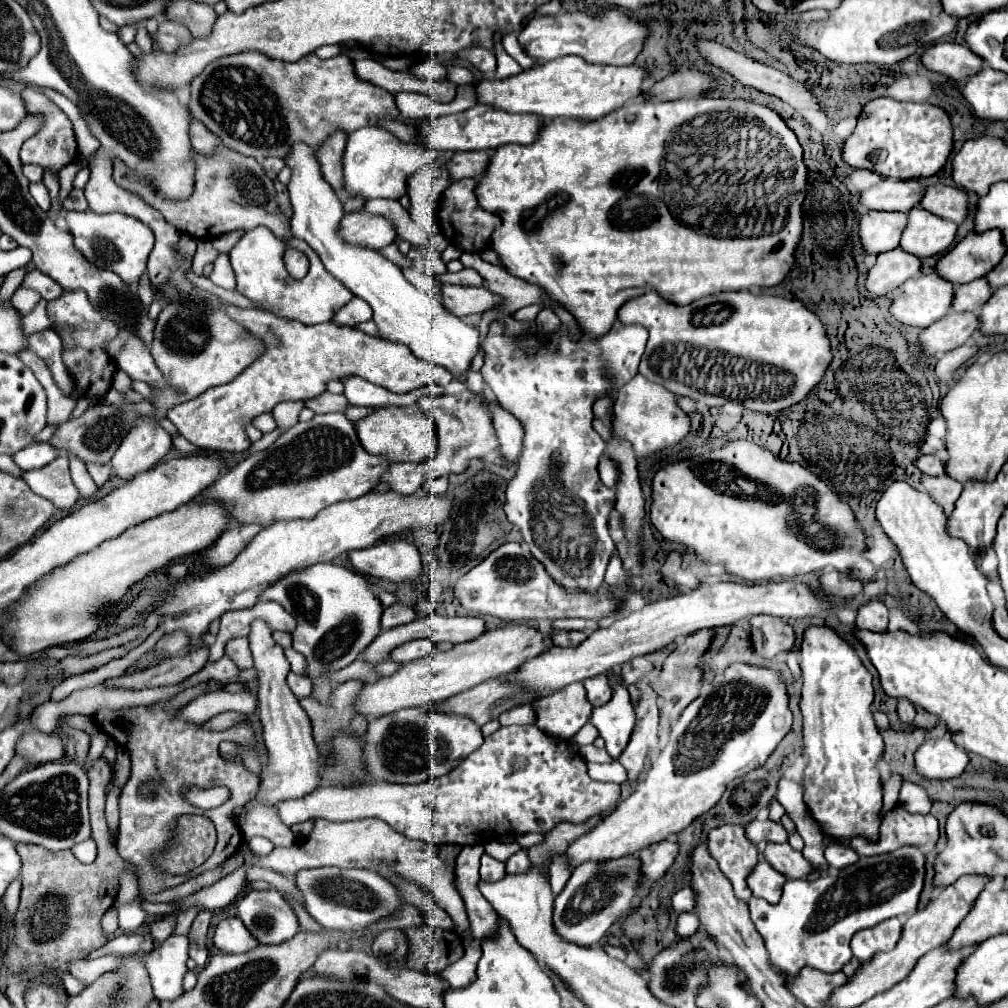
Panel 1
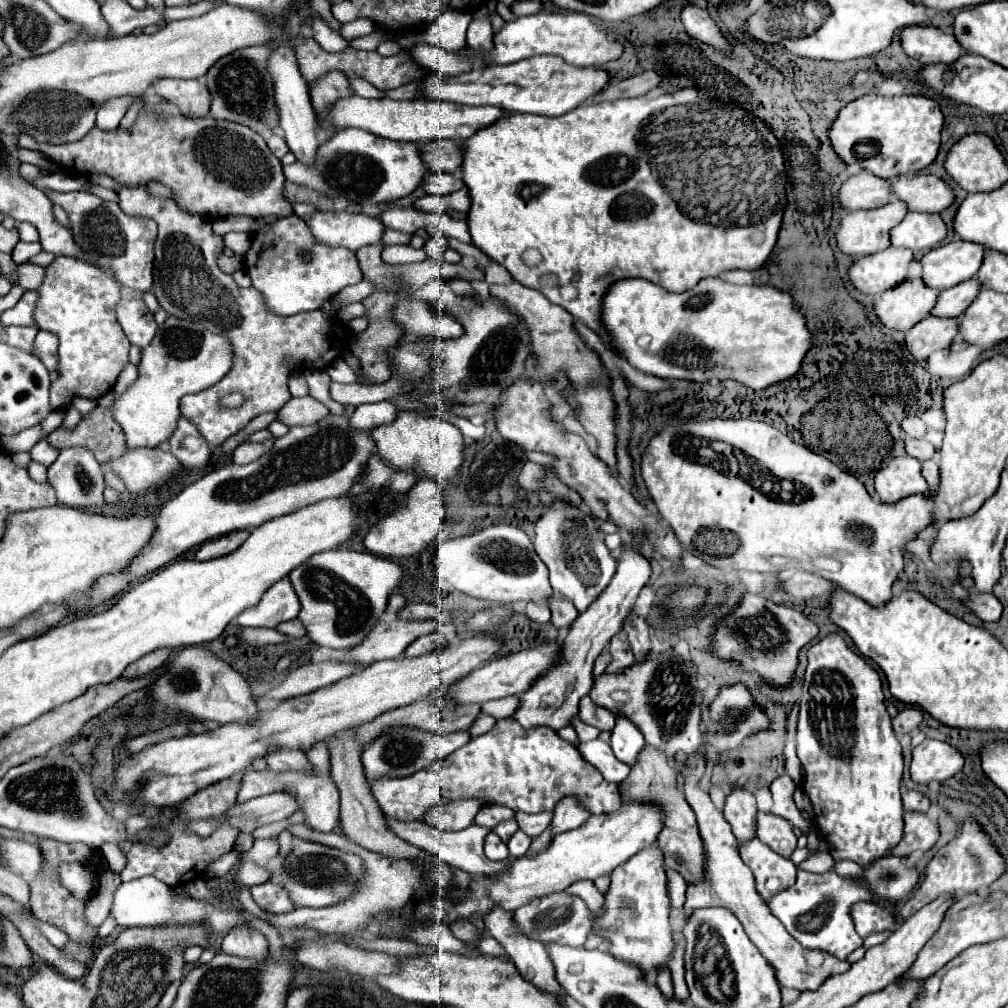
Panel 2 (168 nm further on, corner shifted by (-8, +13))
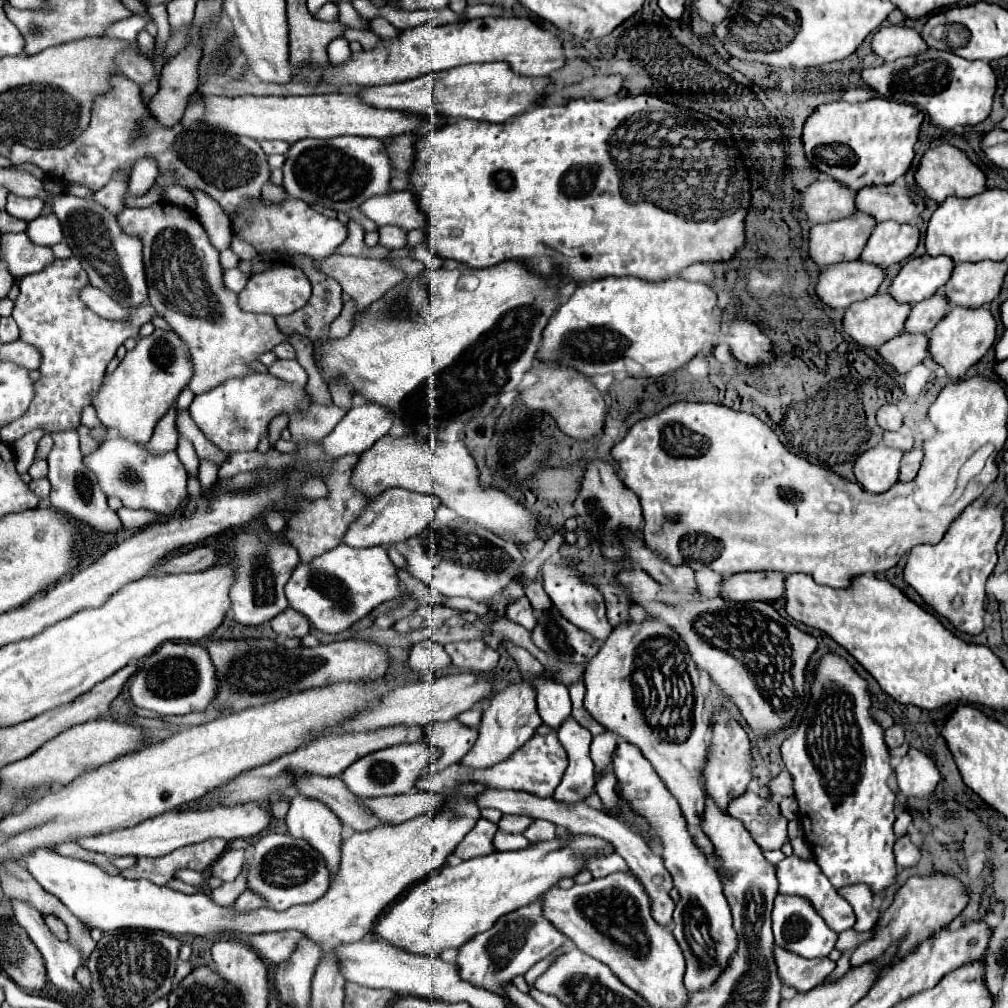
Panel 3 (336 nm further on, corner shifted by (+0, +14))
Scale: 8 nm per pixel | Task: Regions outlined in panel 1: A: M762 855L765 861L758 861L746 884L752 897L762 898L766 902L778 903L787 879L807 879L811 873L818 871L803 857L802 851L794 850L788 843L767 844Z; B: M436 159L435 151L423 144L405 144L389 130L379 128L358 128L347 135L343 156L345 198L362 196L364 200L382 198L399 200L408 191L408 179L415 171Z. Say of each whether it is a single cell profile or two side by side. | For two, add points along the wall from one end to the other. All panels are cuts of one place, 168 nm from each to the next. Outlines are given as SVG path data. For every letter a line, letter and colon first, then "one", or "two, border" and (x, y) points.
A: two, border (765, 861), (777, 870), (788, 878)
B: one

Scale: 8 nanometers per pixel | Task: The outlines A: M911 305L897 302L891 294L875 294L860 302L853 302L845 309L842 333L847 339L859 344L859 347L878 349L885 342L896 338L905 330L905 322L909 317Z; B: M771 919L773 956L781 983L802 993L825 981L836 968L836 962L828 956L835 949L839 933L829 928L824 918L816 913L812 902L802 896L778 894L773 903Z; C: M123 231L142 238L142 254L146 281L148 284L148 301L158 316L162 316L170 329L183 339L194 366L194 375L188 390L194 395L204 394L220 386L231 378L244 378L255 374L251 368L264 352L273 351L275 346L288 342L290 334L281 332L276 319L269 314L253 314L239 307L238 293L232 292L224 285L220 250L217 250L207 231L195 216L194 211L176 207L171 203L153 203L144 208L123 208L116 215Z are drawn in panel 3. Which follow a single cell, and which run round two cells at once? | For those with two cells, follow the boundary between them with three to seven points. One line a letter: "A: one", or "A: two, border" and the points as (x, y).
A: one
B: two, border (774, 945), (780, 945), (807, 958), (827, 957)
C: one

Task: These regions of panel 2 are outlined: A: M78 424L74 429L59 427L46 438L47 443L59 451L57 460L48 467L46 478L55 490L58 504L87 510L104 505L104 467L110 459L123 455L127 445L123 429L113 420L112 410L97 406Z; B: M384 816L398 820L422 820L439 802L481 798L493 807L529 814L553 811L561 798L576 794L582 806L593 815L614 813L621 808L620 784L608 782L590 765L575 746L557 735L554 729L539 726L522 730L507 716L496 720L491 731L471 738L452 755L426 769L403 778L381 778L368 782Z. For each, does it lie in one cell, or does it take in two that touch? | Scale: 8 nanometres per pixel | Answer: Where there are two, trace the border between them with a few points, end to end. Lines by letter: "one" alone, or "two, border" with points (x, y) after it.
A: two, border (59, 451), (69, 446), (84, 446), (103, 467)
B: one

